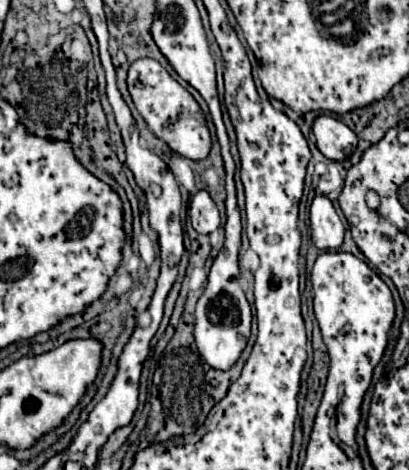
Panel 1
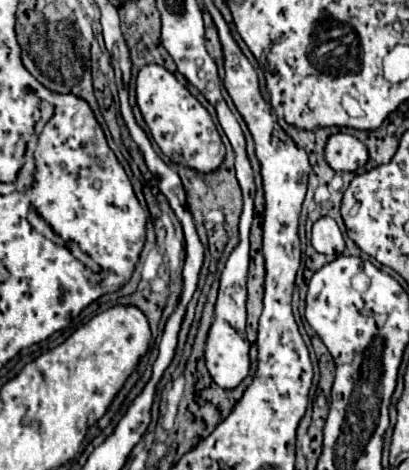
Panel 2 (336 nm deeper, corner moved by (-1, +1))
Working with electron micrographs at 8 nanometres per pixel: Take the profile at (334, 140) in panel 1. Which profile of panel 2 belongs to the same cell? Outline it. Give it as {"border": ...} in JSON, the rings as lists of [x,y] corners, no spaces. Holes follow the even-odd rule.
{"border":[[[338,132],[326,144],[326,162],[336,172],[356,172],[366,166],[368,152],[358,138]]]}

